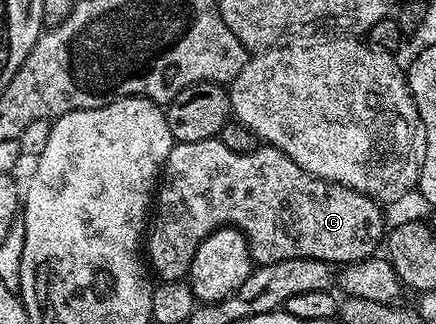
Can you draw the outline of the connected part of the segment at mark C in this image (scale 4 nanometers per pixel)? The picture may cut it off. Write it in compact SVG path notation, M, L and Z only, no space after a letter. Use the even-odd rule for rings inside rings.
M220 137L178 142L167 156L155 190L155 209L147 234L147 262L153 265L160 281L180 282L188 275L199 244L221 226L234 227L245 235L257 266L270 266L279 260L296 258L314 258L334 264L358 262L374 257L386 241L387 225L381 210L384 210L382 203L374 198L307 173L291 160L291 156L274 146L261 144L255 151L240 154L227 148Z

